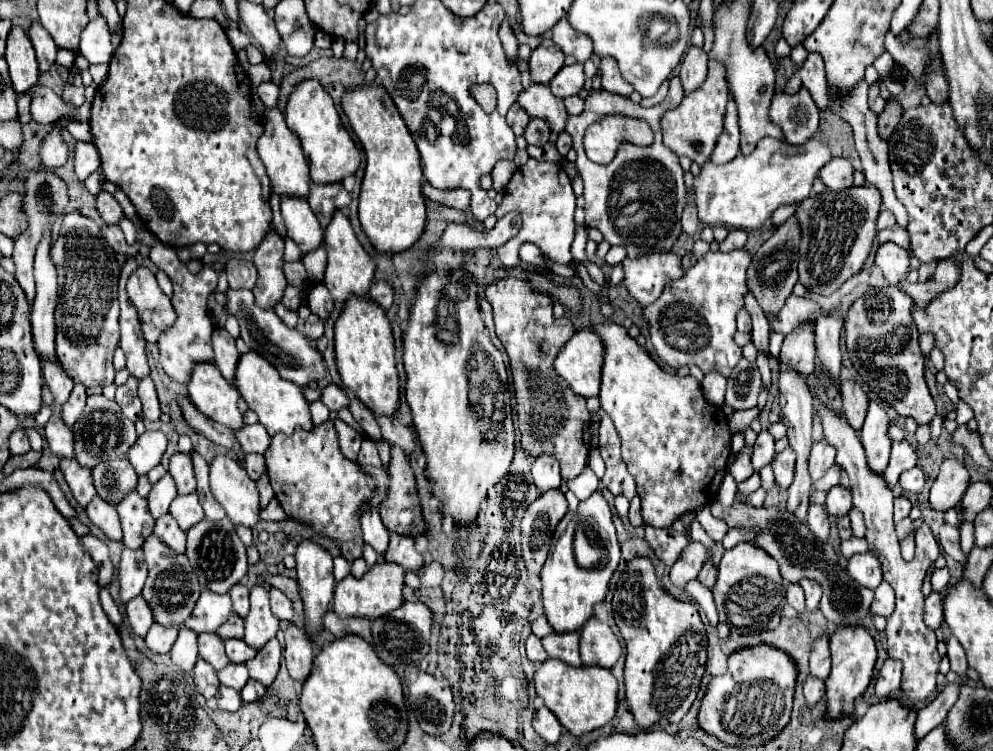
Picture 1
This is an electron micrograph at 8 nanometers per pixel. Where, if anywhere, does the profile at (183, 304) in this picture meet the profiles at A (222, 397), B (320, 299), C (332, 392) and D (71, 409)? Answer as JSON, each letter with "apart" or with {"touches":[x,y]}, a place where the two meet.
{"A":{"touches":[193,364]},"B":"apart","C":"apart","D":"apart"}

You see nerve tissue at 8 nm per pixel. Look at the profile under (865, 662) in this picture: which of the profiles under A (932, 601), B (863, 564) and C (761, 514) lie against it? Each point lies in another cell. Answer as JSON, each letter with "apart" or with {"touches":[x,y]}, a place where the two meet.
{"A":"apart","B":"apart","C":{"touches":[845,627]}}

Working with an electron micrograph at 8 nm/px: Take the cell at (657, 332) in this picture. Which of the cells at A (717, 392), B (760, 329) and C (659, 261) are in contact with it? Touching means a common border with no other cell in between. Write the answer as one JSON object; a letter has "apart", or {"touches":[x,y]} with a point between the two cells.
{"A":{"touches":[718,372]},"B":{"touches":[744,298]},"C":{"touches":[662,289]}}

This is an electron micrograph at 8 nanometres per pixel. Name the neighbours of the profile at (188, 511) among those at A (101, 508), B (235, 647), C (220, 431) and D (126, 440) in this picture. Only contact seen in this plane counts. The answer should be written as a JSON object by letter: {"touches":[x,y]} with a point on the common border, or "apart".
{"A":"apart","B":"apart","C":"apart","D":"apart"}

